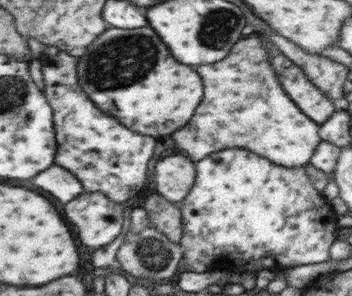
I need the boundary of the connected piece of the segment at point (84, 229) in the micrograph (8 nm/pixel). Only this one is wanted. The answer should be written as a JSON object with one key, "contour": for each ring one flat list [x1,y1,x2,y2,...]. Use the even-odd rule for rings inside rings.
{"contour":[[82,192,62,206,70,224,78,230,78,238,88,248,102,248,116,240,124,222,124,206,106,194]]}

